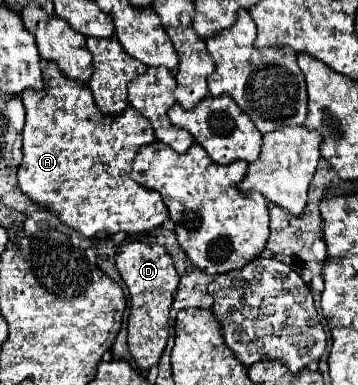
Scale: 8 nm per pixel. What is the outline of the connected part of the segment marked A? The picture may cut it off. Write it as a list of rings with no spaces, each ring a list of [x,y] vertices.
[[[55,62],[45,64],[43,82],[43,90],[21,94],[27,122],[23,128],[23,162],[17,170],[19,188],[87,238],[95,238],[99,232],[133,234],[161,226],[169,216],[161,194],[143,188],[129,174],[139,148],[155,140],[151,122],[133,106],[121,114],[103,114],[97,110],[89,86],[67,80]]]

